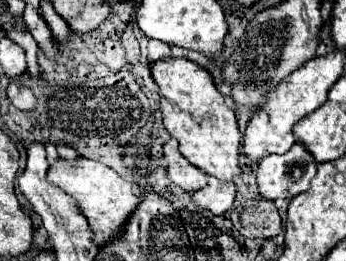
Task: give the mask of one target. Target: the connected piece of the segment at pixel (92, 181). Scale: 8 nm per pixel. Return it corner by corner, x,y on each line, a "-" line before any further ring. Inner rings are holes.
59,157
49,173
47,173
47,181
59,189
63,189
67,195
71,195
81,213
85,215
89,229
93,231
93,241
97,245
105,245
109,239
117,237
121,231
121,225
125,223
125,219
131,215
131,211
137,207
139,199
137,199
137,187
123,179
121,175
117,175
113,169
109,169
107,165
93,161
93,159
85,159
85,157
77,157
75,165
69,165
67,159

